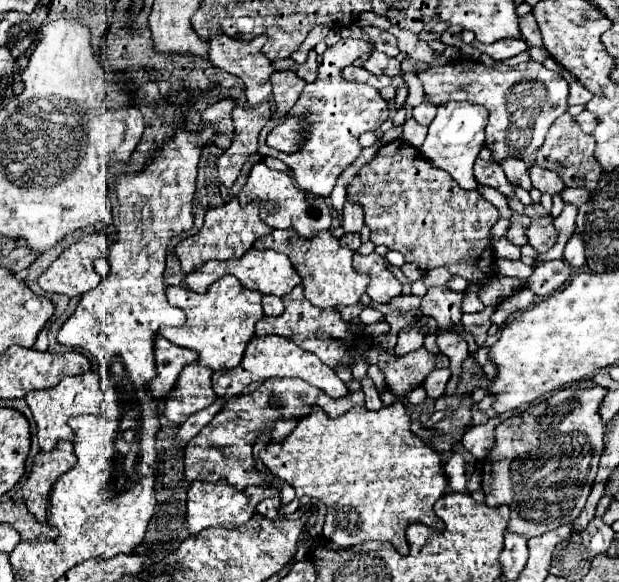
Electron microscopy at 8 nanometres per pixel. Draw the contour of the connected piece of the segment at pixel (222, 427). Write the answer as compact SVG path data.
M282 378L282 380L266 380L260 388L241 397L228 399L224 410L220 410L212 421L194 436L184 448L184 476L188 482L218 482L226 479L237 490L248 486L275 486L270 476L256 469L253 448L256 438L264 430L272 430L276 418L302 418L314 406L320 406L328 412L328 416L342 416L354 406L364 406L364 392L350 392L346 398L330 398L320 388L300 380L300 378Z

